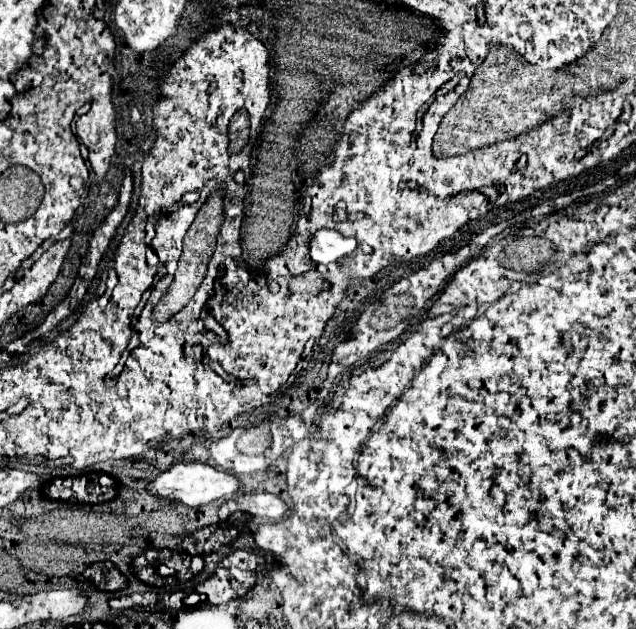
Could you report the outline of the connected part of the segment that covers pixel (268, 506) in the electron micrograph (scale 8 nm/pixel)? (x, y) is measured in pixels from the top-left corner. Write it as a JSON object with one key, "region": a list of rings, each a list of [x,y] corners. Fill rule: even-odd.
{"region":[[[250,493],[239,496],[235,499],[240,511],[246,511],[253,517],[268,517],[272,521],[282,519],[284,513],[288,511],[286,503],[272,493]]]}

